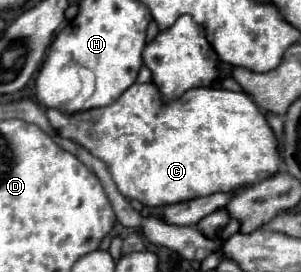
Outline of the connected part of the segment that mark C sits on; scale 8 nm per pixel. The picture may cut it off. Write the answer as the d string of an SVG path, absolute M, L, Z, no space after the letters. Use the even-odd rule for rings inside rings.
M134 83L112 105L70 115L58 109L48 109L46 115L58 135L76 141L108 165L108 171L124 197L136 199L148 207L190 201L220 191L230 193L276 175L282 165L278 137L246 93L198 87L186 91L178 101L164 107L158 89L152 83Z

